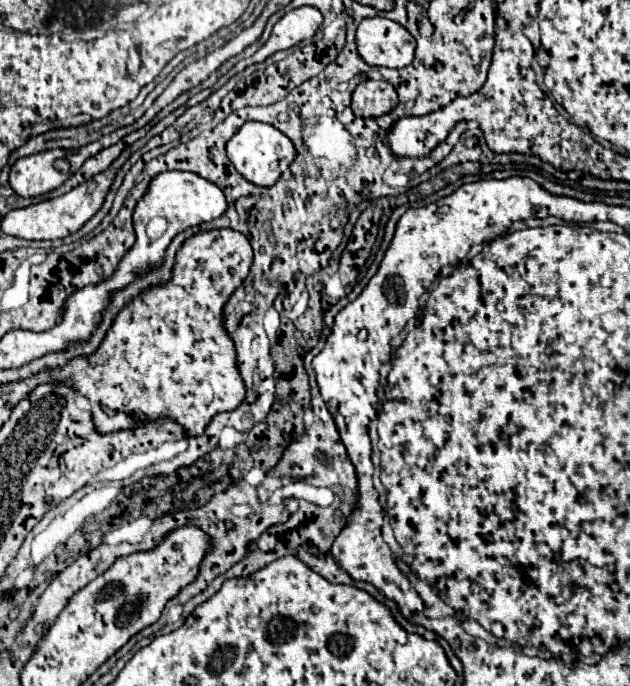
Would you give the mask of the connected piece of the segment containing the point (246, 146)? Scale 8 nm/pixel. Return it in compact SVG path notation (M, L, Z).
M245 122L237 134L227 142L227 156L231 160L231 164L235 166L235 170L249 182L253 182L255 186L273 186L279 176L291 166L291 162L297 156L297 150L293 146L293 142L281 134L275 126L271 124L263 124L263 122Z

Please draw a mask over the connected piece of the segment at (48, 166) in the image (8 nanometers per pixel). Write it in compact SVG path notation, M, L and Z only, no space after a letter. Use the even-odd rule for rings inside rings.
M101 140L97 142L91 142L87 146L83 146L81 150L45 150L45 152L39 152L39 154L33 154L33 156L27 156L27 158L19 158L13 168L11 168L11 174L9 174L9 184L11 188L23 196L23 198L33 198L33 196L43 196L55 188L59 188L69 176L73 176L81 166L83 162L87 162L91 156L95 156L99 150L103 150L105 144ZM59 164L65 164L69 168L59 168Z

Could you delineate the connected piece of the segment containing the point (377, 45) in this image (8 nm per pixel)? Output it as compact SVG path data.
M375 16L357 26L357 52L369 66L389 68L393 48L415 48L415 38L401 24Z

